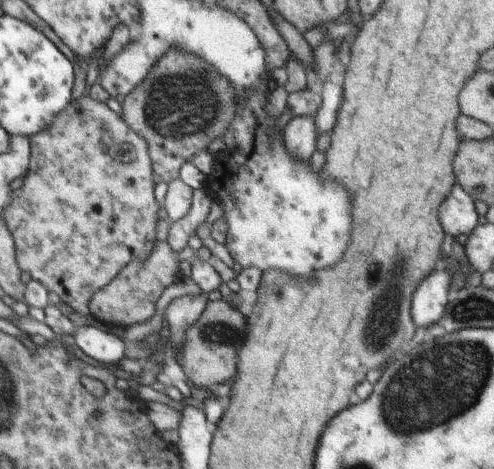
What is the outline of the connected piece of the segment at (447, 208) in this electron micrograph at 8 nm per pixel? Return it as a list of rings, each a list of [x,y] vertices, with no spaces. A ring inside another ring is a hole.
[[[456,184],[446,198],[446,202],[440,206],[440,224],[445,234],[457,238],[461,234],[469,235],[478,225],[478,214],[474,199]]]

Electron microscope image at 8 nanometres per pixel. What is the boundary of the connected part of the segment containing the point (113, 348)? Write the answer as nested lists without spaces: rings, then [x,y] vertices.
[[[79,326],[73,336],[78,348],[86,356],[90,356],[98,362],[118,366],[120,360],[125,356],[125,342],[122,342],[116,335],[99,330],[94,326]]]

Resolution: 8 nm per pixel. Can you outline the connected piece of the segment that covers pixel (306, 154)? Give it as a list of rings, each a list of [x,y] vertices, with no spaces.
[[[311,116],[292,117],[283,128],[285,152],[294,161],[308,161],[317,144],[314,118]]]

